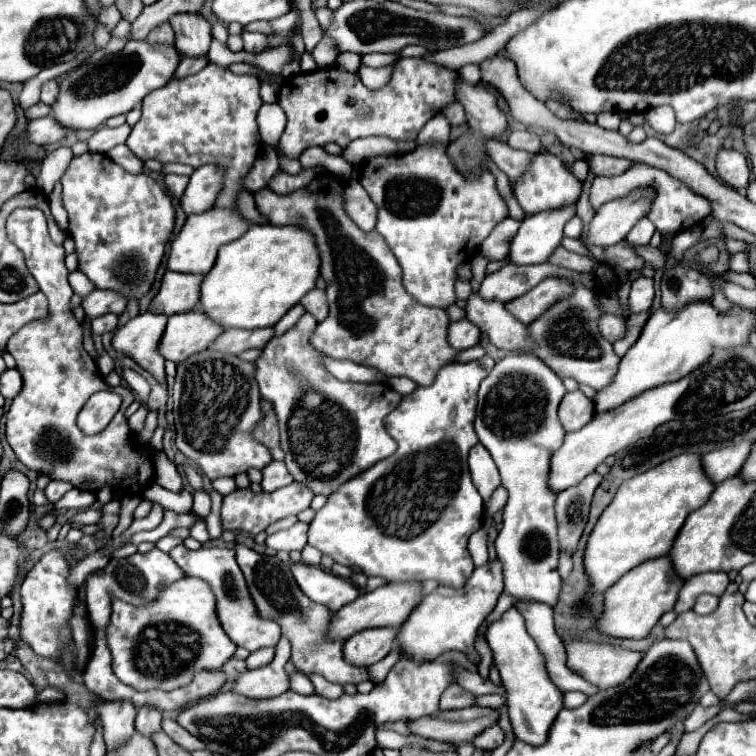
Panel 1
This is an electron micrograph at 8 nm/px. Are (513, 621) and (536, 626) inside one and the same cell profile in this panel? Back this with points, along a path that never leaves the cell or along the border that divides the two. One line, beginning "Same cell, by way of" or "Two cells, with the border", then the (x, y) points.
Two cells, with the border (514, 607), (523, 615), (527, 632), (533, 637), (539, 650), (545, 655), (546, 667), (551, 680), (564, 693)

